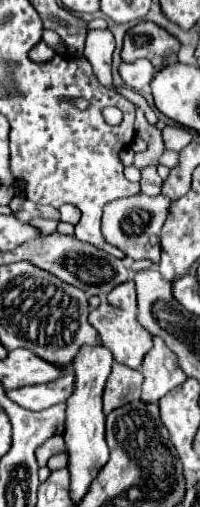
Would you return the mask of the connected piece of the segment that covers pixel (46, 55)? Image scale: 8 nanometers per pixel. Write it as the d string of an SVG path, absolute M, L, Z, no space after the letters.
M45 42L35 44L35 46L31 48L31 52L29 52L29 58L31 58L33 62L37 62L37 64L41 64L41 62L49 62L55 55L56 52L53 52Z

